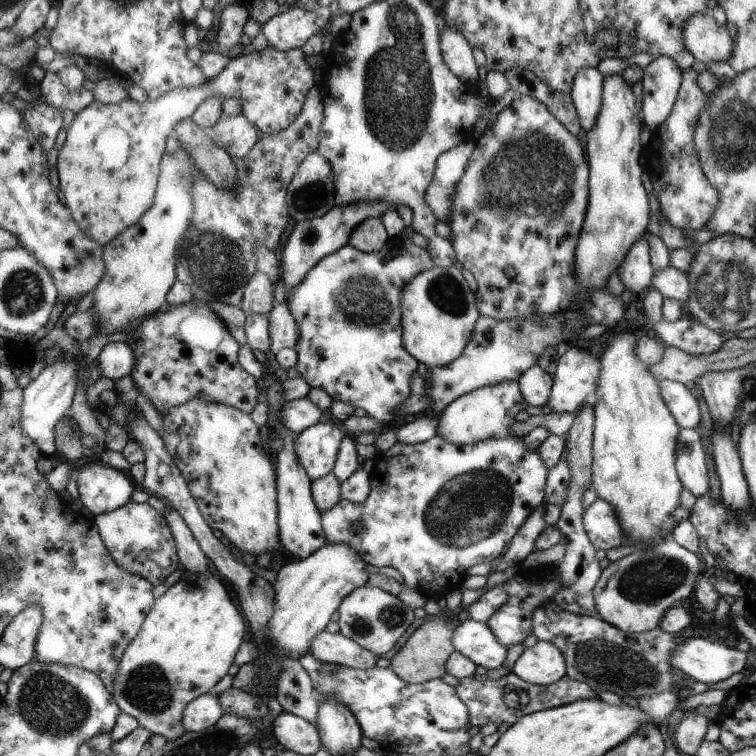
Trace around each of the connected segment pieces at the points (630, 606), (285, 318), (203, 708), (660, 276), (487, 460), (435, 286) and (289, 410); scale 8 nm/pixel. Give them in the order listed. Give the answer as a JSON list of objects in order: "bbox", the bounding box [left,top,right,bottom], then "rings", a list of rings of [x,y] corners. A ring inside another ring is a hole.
[{"bbox":[592,537,700,633],"rings":[[[671,537],[654,547],[637,550],[604,568],[592,590],[598,617],[627,633],[659,626],[664,613],[695,590],[700,555],[681,547]]]},{"bbox":[267,302,299,355],"rings":[[[286,302],[275,303],[267,316],[270,318],[270,350],[272,354],[276,355],[282,348],[293,348],[295,350],[299,330]]]},{"bbox":[183,693,224,731],"rings":[[[206,693],[188,704],[183,711],[183,725],[186,731],[201,731],[218,723],[224,713],[219,698]]]},{"bbox":[651,264,691,303],"rings":[[[671,264],[654,274],[651,280],[653,288],[665,298],[675,298],[683,303],[690,296],[691,284],[687,274]]]},{"bbox":[322,435,550,594],"rings":[[[436,435],[421,443],[411,445],[395,443],[389,450],[377,451],[373,456],[374,468],[369,475],[371,476],[372,490],[366,500],[361,503],[353,503],[346,499],[340,499],[338,504],[330,510],[322,512],[322,523],[328,543],[348,543],[352,545],[365,560],[366,564],[372,564],[376,568],[382,566],[390,566],[395,568],[403,576],[404,584],[423,594],[423,592],[432,592],[434,586],[438,586],[440,582],[446,584],[446,594],[452,590],[460,589],[466,578],[466,570],[474,564],[480,562],[494,562],[498,556],[502,556],[502,552],[507,550],[510,538],[514,538],[514,534],[518,534],[519,528],[526,522],[531,512],[544,502],[544,488],[547,488],[547,476],[550,470],[545,462],[540,458],[538,451],[532,451],[526,448],[520,437],[508,436],[502,439],[486,439],[485,441],[472,443],[467,445],[457,445],[444,440],[443,436]],[[359,523],[360,530],[353,533],[353,525]]]},{"bbox":[401,263,480,367],"rings":[[[452,263],[446,268],[434,265],[423,270],[403,288],[401,296],[403,344],[407,351],[427,367],[448,366],[451,360],[458,359],[480,316],[474,292],[468,288],[460,268]]]},{"bbox":[281,397,323,434],"rings":[[[306,397],[285,402],[281,408],[281,423],[294,434],[316,424],[323,410]]]}]

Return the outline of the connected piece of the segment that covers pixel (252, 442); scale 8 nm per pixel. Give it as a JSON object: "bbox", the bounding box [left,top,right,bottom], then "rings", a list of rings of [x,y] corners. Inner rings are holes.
{"bbox":[159,397,282,562],"rings":[[[200,397],[180,407],[169,409],[168,415],[159,414],[164,420],[162,438],[166,450],[186,479],[206,524],[212,530],[223,532],[237,552],[248,552],[260,562],[271,557],[282,544],[279,532],[279,504],[276,504],[277,468],[274,468],[272,460],[268,458],[260,440],[258,426],[252,422],[252,418],[231,406],[206,402]]]}

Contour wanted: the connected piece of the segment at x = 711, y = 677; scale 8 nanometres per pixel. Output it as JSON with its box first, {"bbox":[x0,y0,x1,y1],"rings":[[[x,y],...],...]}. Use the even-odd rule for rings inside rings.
{"bbox":[671,637,748,687],"rings":[[[688,637],[684,640],[683,643],[679,643],[673,654],[671,655],[671,663],[673,667],[680,668],[682,675],[686,677],[692,677],[694,680],[699,680],[700,682],[709,683],[712,687],[717,687],[724,682],[726,678],[729,678],[733,674],[740,676],[746,671],[746,657],[748,656],[748,652],[738,651],[734,646],[731,646],[731,641],[727,642],[729,646],[724,646],[720,640],[716,640],[716,642],[712,642],[706,638],[695,638]]]}

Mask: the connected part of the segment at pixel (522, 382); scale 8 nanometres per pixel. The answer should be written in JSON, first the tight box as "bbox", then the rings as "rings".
{"bbox":[517,364,554,407],"rings":[[[536,364],[517,381],[522,389],[524,400],[527,400],[528,404],[541,407],[548,404],[554,384],[554,377],[551,373],[547,373]]]}

